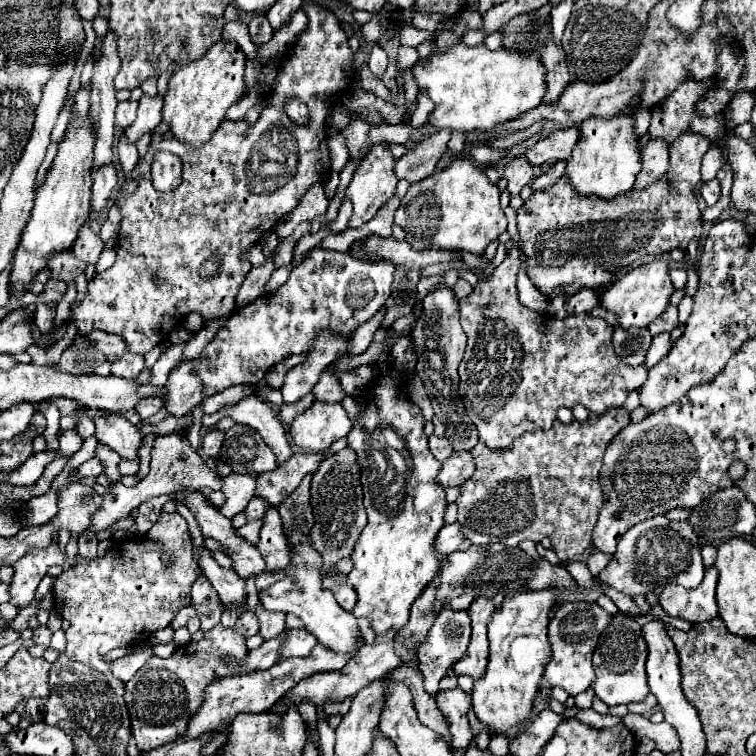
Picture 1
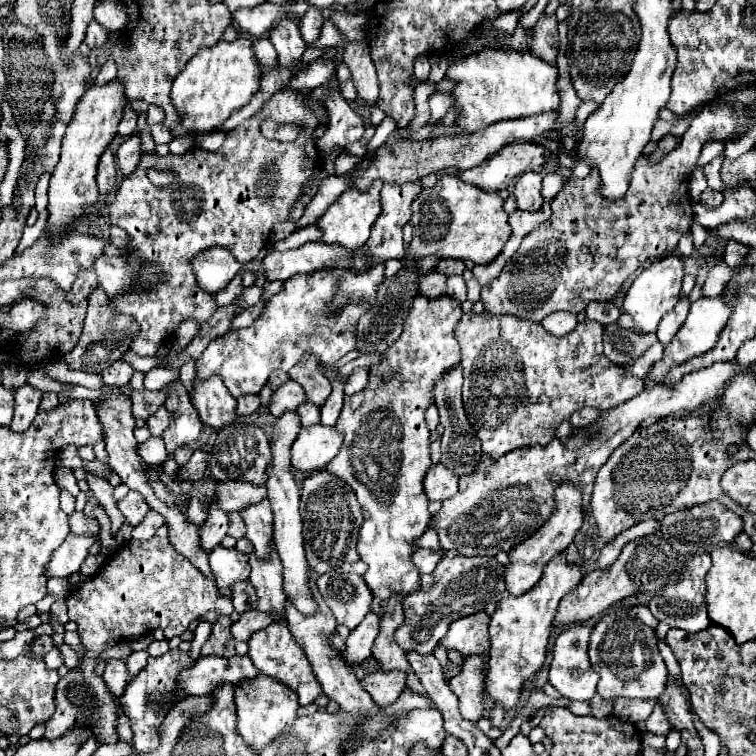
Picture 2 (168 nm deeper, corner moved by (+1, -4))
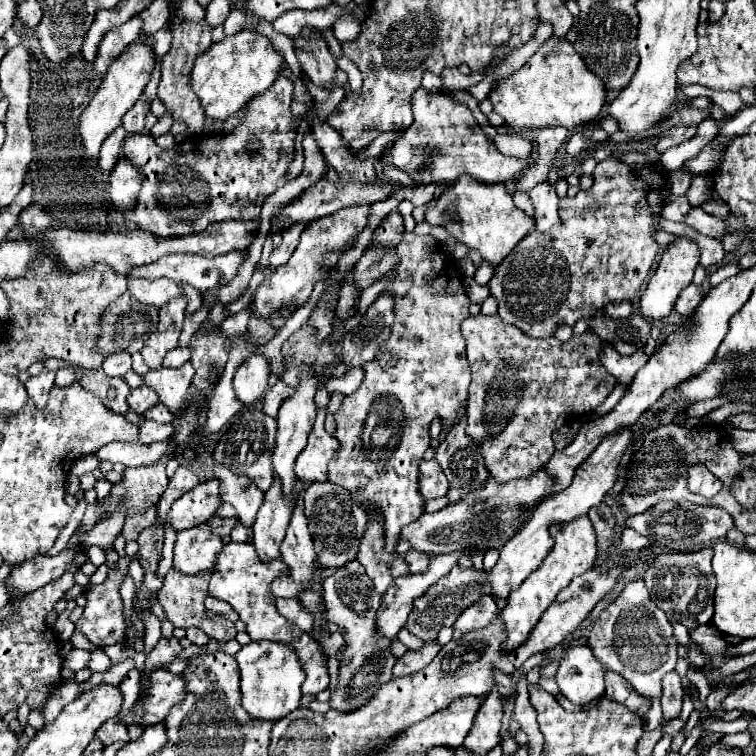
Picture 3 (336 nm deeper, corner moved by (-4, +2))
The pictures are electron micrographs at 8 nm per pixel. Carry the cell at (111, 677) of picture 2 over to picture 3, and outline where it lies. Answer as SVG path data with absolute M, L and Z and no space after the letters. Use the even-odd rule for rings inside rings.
M95 648L95 650L91 652L91 660L89 660L87 668L89 668L91 672L107 672L107 670L111 668L111 660L109 660L109 656L103 652L103 648Z

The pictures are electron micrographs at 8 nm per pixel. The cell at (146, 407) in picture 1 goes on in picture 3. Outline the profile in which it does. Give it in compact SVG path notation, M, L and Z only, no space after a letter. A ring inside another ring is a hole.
M139 386L139 388L131 390L131 394L127 396L127 404L133 412L143 414L147 408L159 404L159 398L157 398L157 394L151 392L149 386Z

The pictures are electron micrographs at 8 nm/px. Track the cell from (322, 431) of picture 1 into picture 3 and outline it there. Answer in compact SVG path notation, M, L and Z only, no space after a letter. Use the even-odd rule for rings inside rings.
M325 410L317 412L317 420L309 434L305 450L295 460L295 476L301 482L327 482L327 464L339 450L339 440L325 432Z

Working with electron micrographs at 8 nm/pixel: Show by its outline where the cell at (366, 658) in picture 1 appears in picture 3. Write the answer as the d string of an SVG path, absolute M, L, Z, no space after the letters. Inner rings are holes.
M455 566L447 576L443 576L437 584L433 584L431 590L427 590L421 598L413 602L413 610L409 614L405 628L421 640L435 640L441 628L453 626L453 622L463 612L463 608L469 608L483 594L491 594L489 584L485 582L485 572L479 574L479 570L475 568L461 570L459 566Z

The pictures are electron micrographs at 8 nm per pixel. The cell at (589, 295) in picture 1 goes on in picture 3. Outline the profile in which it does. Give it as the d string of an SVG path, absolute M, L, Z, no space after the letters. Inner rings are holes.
M611 302L603 308L603 312L617 320L617 318L627 318L633 312L633 306L631 306L631 302Z

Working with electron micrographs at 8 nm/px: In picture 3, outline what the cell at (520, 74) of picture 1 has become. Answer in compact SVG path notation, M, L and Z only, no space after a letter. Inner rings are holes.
M549 38L519 72L497 84L499 88L491 92L491 102L509 128L565 126L575 130L599 120L607 98L603 80L583 64L583 58L565 38Z

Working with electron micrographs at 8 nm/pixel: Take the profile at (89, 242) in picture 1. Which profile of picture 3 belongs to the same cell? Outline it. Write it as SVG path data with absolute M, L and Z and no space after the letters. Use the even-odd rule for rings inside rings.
M159 278L159 280L129 280L129 292L133 298L137 298L143 304L153 304L161 308L163 304L169 304L173 298L183 296L183 290L177 282Z

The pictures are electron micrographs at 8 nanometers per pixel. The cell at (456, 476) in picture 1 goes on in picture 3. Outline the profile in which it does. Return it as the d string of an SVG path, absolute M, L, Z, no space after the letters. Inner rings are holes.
M423 460L419 464L419 492L425 500L429 498L441 498L447 494L449 480L445 478L443 470L435 460Z

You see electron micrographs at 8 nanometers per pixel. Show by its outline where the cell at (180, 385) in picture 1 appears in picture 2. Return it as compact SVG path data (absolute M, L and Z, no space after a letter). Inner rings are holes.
M160 406L150 418L148 418L148 426L152 430L152 436L160 436L166 426L170 424L170 418L174 418L174 414L170 414L170 410L166 410L166 406Z

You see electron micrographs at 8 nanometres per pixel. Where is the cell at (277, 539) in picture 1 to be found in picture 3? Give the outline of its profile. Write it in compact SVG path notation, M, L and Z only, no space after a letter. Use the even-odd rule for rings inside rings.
M215 463L213 466L215 478L219 480L219 494L223 502L229 502L239 512L239 520L243 526L253 526L255 514L263 504L263 492L255 488L253 480L247 476L234 473L229 468Z

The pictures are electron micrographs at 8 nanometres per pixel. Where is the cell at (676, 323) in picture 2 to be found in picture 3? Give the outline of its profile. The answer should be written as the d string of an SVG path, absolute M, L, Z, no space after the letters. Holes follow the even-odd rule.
M689 284L677 298L677 304L675 304L675 310L679 314L689 314L693 312L703 300L703 288L697 286L697 284Z

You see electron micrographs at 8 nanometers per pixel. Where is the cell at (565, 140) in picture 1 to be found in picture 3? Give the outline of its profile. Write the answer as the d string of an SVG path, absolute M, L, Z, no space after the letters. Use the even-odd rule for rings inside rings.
M419 88L413 94L413 114L415 122L387 146L383 160L407 172L417 184L449 184L461 174L469 174L487 184L497 184L515 178L515 174L521 174L531 162L531 158L507 158L495 144L487 144L487 136L475 122L471 110L455 104L447 94L429 94L425 88Z

